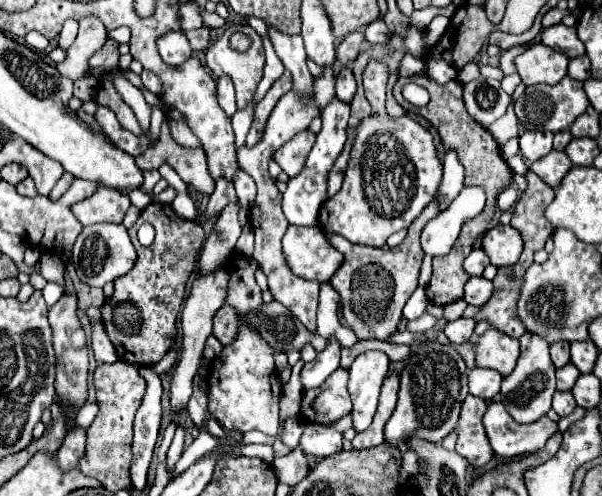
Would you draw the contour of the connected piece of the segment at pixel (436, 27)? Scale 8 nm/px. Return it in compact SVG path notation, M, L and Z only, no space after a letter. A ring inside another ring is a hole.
M436 16L436 18L430 22L430 26L426 28L426 30L428 30L428 44L436 44L436 40L446 32L448 24L450 24L450 20L448 20L446 16Z

